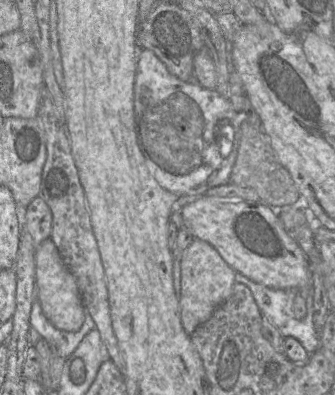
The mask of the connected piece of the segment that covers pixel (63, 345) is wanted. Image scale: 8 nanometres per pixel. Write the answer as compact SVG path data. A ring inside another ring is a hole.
M34 300L29 318L30 326L33 327L51 347L56 347L60 356L67 358L77 348L83 337L93 328L95 322L86 311L84 322L77 331L63 331L56 328L44 315L39 301Z

